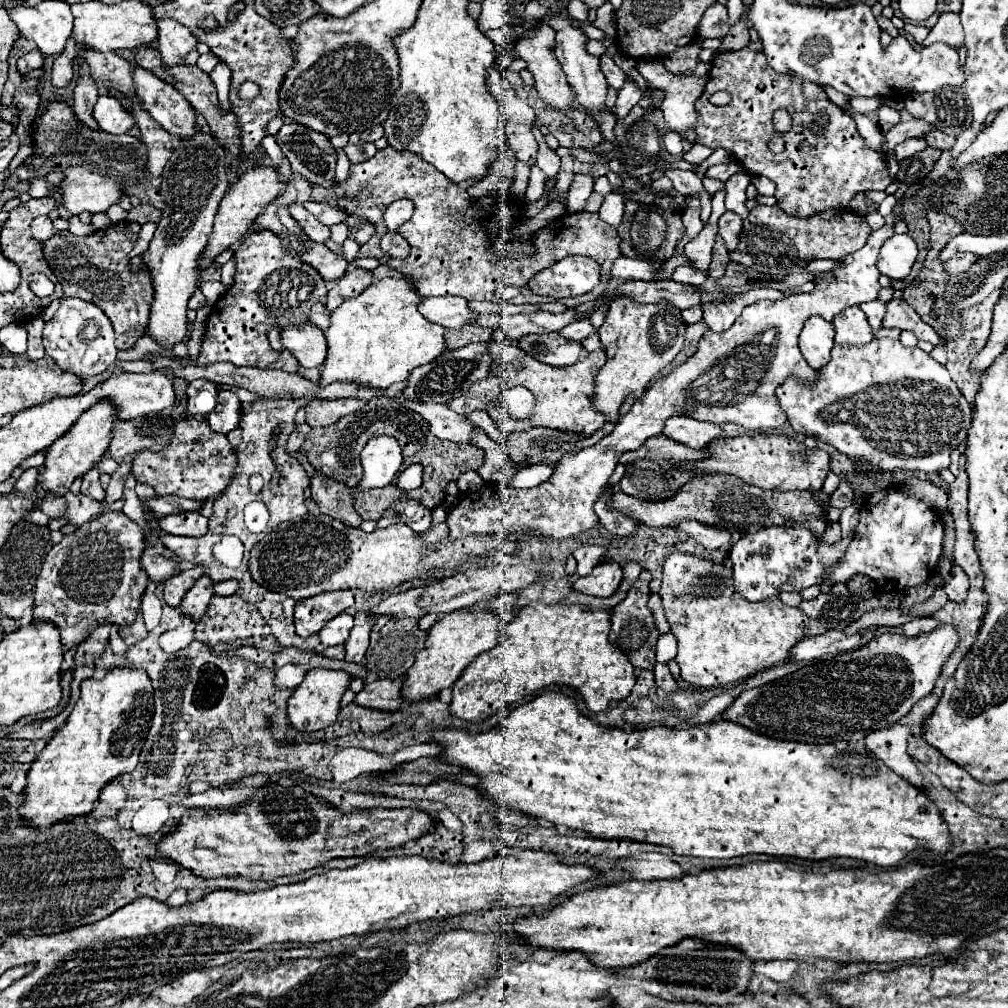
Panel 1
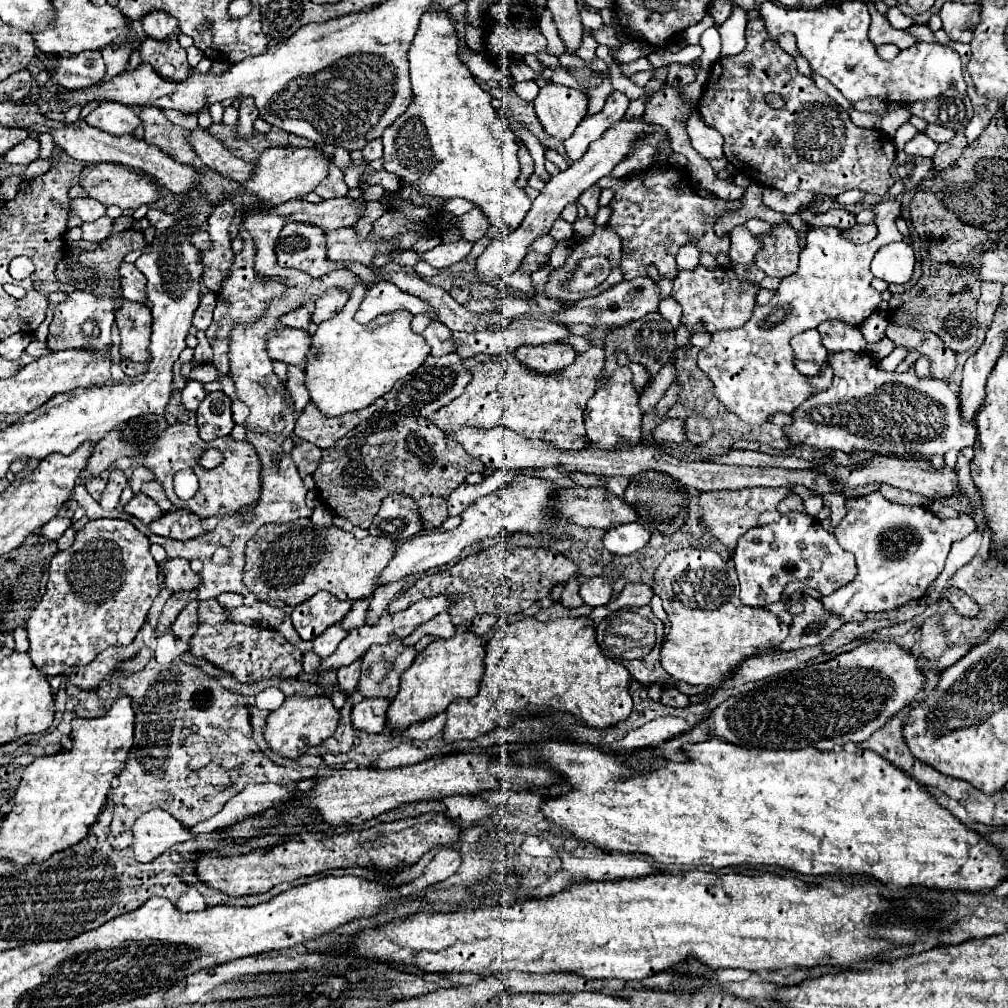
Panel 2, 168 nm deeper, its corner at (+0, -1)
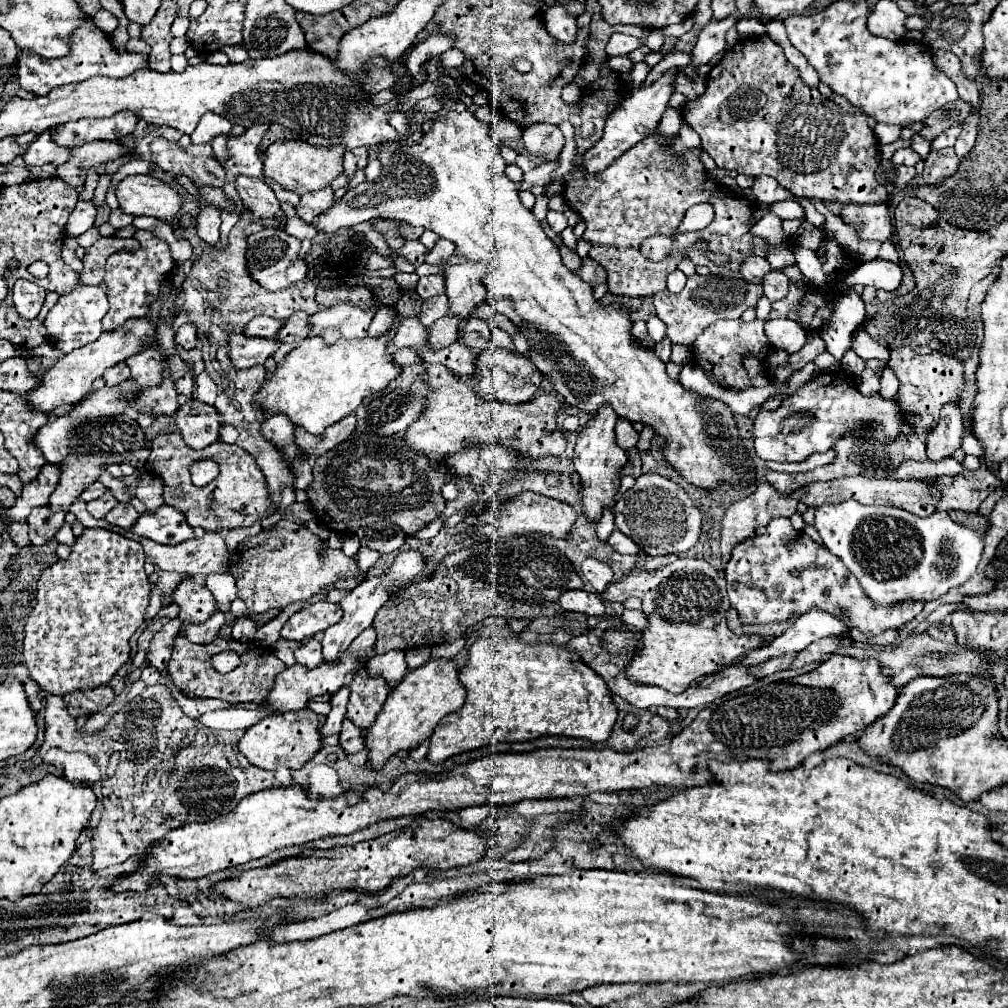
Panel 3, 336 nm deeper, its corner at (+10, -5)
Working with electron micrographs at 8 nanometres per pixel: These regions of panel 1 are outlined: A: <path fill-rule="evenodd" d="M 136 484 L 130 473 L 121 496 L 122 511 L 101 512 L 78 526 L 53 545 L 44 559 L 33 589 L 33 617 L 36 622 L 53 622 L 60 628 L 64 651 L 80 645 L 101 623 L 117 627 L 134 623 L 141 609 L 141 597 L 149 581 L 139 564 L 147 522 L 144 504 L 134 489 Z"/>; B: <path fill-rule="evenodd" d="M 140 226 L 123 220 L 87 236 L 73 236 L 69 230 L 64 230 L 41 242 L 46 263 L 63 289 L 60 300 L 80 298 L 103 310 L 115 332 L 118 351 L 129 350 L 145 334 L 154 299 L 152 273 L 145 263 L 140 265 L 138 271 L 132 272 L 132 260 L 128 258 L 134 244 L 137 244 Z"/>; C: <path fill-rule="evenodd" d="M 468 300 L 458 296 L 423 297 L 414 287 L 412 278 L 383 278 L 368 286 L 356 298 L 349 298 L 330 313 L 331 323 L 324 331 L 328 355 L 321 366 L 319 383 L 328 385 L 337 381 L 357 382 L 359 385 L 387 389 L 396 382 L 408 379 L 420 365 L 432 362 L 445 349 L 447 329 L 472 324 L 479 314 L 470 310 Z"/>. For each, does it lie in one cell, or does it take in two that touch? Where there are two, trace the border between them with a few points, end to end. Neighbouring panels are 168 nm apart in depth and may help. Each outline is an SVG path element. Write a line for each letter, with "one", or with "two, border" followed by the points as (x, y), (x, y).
A: two, border (122, 511), (133, 520), (143, 530)
B: one
C: two, border (423, 297), (418, 304), (418, 310), (426, 319), (440, 323), (446, 329)

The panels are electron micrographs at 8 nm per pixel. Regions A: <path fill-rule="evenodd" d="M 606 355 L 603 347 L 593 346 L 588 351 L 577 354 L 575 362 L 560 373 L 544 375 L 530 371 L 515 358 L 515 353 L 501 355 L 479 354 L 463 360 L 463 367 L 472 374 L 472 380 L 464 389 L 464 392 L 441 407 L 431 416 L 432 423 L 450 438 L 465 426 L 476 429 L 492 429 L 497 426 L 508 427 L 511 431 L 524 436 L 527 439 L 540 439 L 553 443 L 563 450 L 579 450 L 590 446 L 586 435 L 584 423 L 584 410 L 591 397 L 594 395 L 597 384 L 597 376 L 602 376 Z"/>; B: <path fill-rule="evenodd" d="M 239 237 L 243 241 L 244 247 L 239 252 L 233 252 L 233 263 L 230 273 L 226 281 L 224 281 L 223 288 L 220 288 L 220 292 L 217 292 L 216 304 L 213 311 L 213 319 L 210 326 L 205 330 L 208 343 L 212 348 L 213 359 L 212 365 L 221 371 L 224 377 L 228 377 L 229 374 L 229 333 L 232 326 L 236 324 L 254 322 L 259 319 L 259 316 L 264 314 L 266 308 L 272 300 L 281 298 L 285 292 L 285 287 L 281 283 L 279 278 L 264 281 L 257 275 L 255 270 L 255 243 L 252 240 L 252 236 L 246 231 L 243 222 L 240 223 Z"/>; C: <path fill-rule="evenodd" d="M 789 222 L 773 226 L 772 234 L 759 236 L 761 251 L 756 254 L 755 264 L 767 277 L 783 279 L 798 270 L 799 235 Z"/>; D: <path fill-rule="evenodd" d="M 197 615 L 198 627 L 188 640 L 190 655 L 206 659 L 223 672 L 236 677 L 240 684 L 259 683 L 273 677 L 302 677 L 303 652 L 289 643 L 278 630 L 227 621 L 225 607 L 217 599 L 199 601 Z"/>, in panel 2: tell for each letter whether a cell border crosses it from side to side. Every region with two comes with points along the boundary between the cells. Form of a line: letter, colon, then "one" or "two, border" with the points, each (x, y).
A: one
B: one
C: one
D: one

